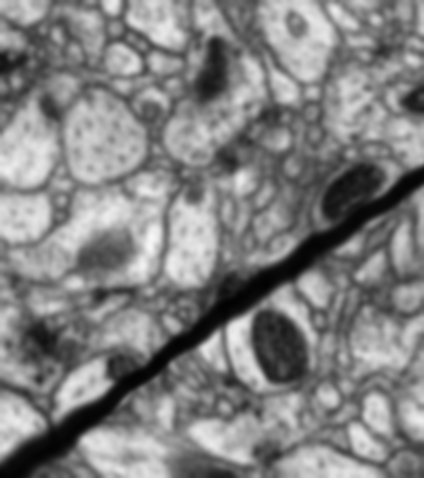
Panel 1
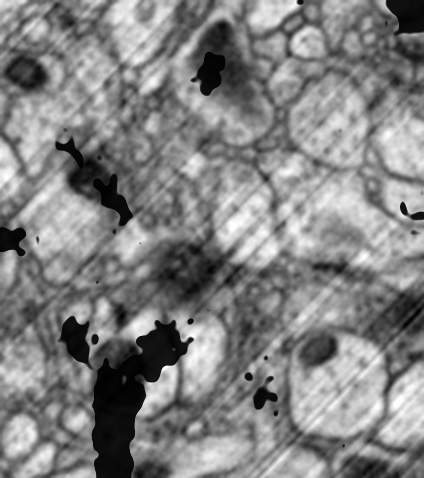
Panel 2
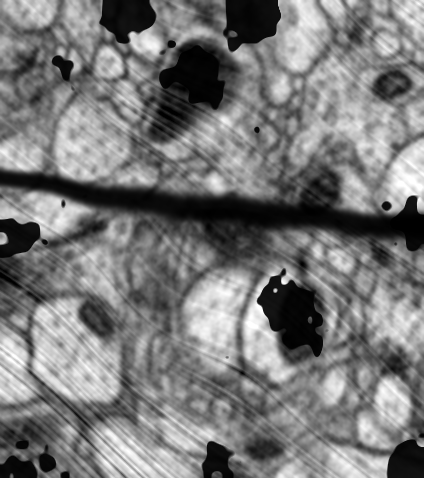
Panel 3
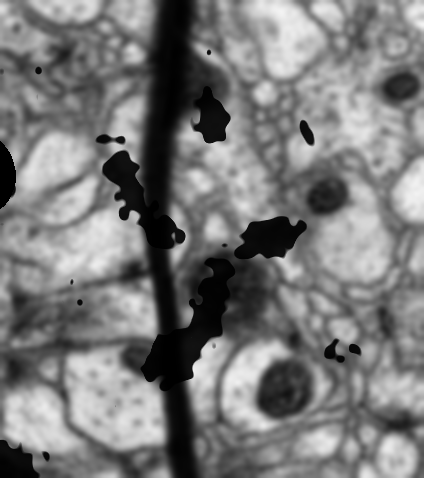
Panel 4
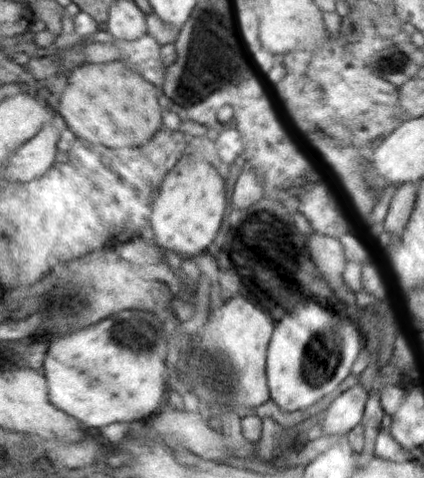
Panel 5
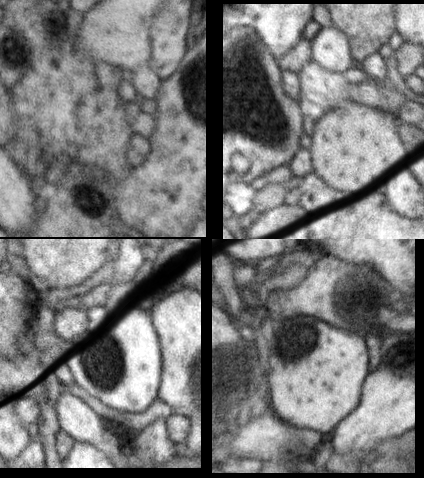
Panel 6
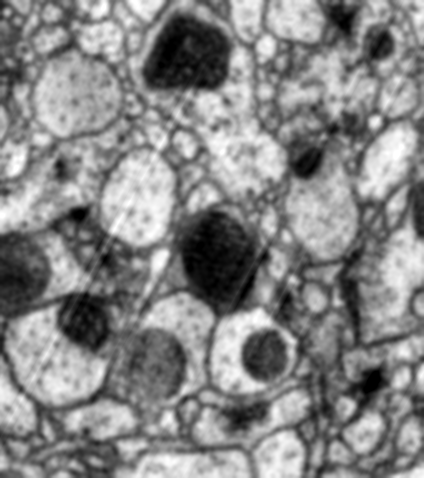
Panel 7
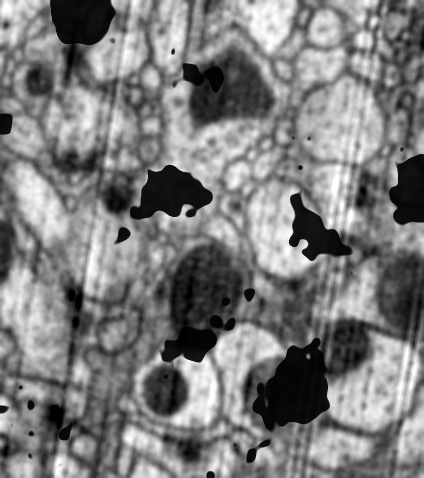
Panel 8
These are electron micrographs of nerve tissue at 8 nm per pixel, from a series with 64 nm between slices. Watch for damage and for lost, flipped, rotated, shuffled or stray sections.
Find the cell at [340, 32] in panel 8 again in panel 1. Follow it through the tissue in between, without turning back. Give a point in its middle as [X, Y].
[123, 62]

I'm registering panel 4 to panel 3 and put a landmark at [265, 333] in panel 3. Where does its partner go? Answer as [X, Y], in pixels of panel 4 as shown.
[244, 392]

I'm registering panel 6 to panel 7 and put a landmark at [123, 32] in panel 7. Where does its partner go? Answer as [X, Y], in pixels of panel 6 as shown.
[302, 75]

